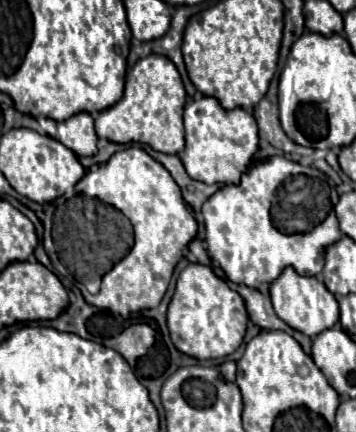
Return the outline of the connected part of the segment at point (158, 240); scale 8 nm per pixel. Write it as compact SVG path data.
M130 146L122 152L116 152L106 164L94 166L90 168L84 178L76 184L76 192L86 194L90 198L98 198L114 208L118 208L134 226L134 246L130 250L128 256L124 256L104 278L102 278L102 286L98 294L90 294L82 284L78 286L84 300L96 308L106 308L108 312L119 314L125 319L136 316L137 321L142 317L142 310L148 308L156 308L170 284L174 266L178 264L178 260L182 258L182 250L188 246L188 242L196 236L196 220L192 216L192 212L184 206L182 202L182 194L180 188L176 186L176 182L172 182L172 176L168 174L168 170L164 170L164 166L160 166L152 156L148 156L142 148Z

